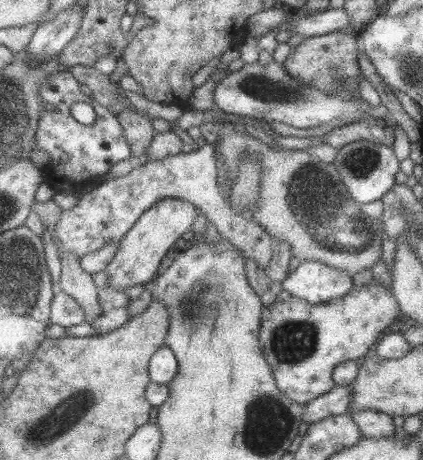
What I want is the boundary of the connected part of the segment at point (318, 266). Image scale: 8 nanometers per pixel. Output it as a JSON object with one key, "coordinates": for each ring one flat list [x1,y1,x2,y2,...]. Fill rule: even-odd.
{"coordinates":[[312,260,301,261,294,271,286,274,281,286,282,291,312,305,344,297,353,288,346,272]]}

